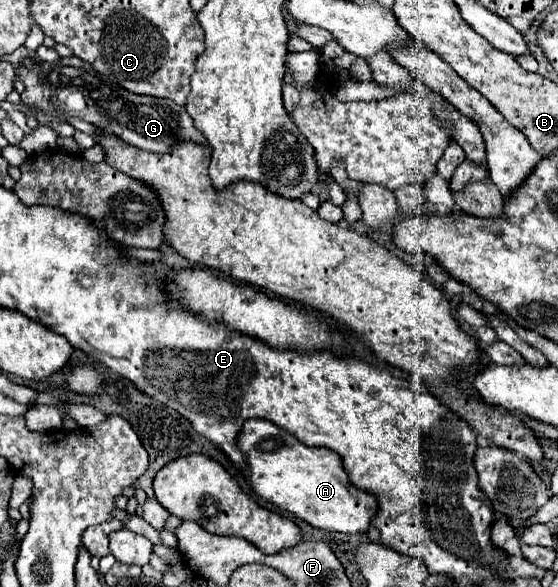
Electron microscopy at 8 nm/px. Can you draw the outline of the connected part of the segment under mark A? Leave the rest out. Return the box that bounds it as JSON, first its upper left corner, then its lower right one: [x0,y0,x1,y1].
[237,419,377,533]

